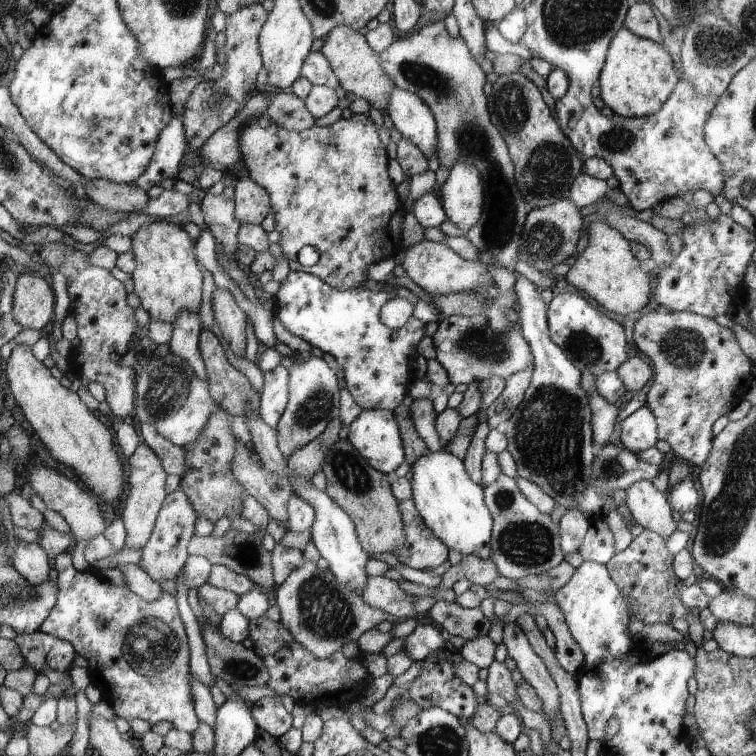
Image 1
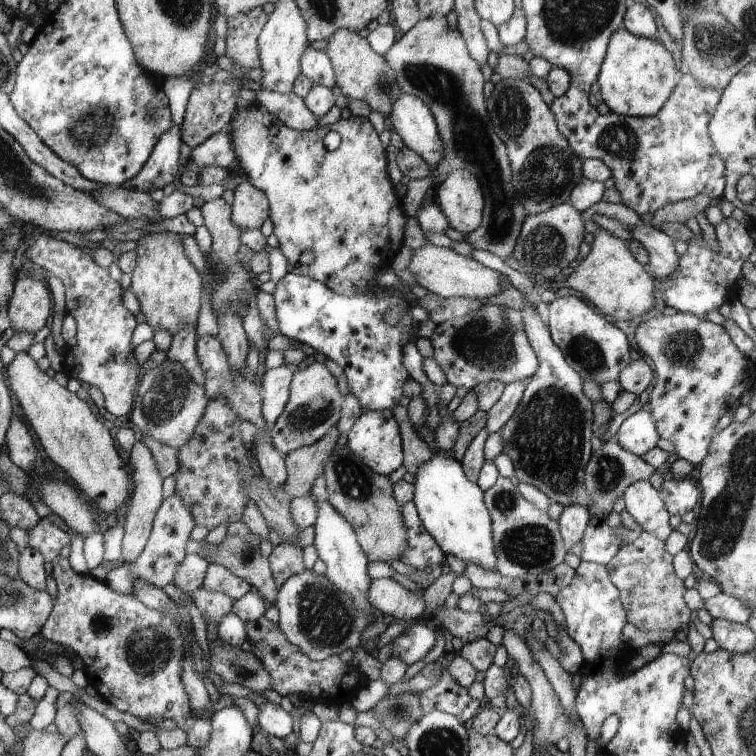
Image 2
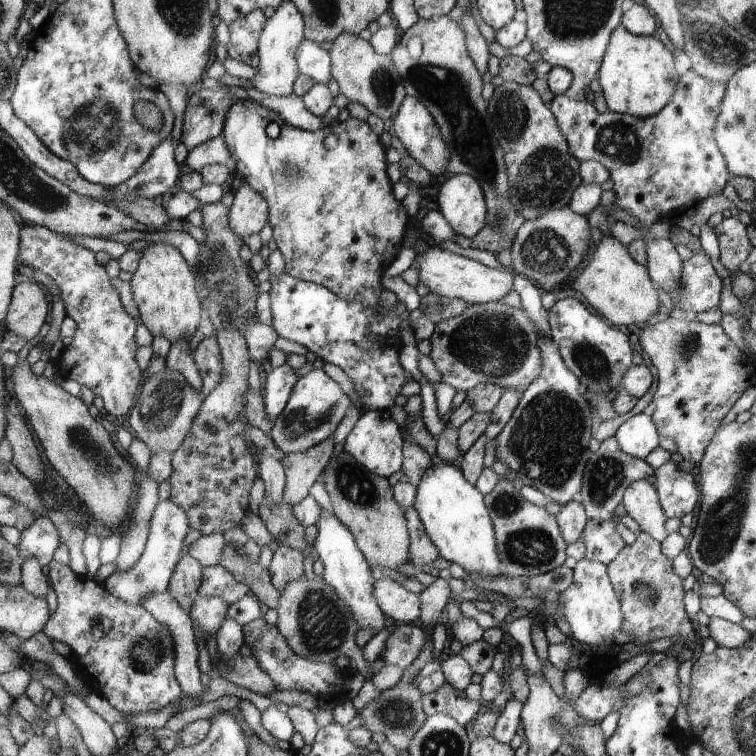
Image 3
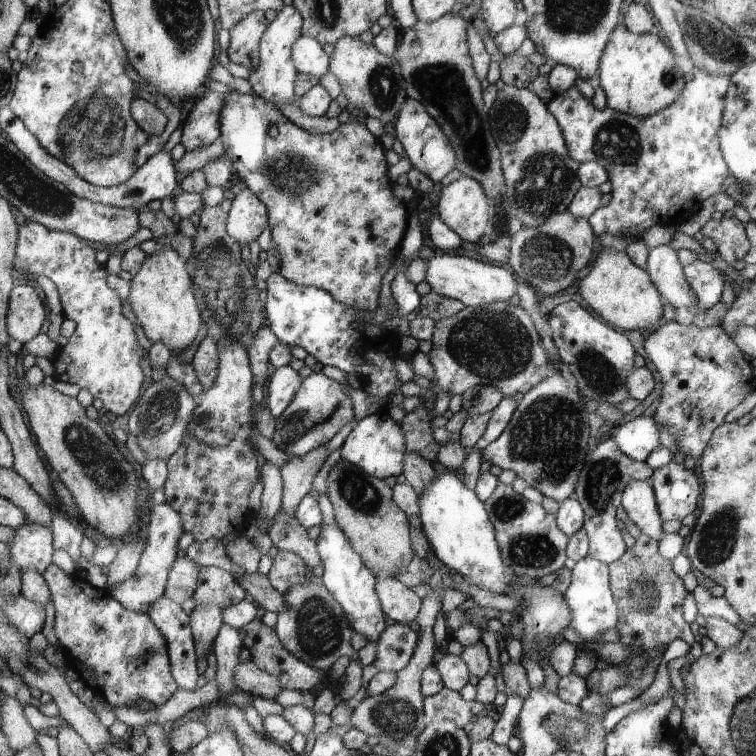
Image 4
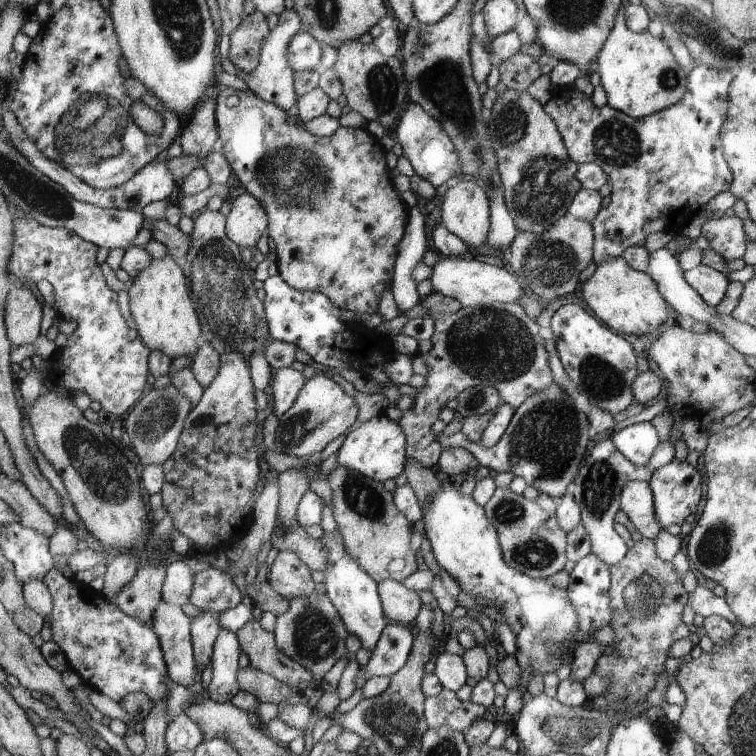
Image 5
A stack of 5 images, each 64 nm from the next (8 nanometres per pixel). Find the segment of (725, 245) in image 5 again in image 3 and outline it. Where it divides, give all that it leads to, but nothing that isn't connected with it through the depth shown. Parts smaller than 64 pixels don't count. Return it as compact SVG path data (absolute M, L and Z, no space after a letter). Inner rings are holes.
M724 218L718 226L714 226L714 233L720 243L720 261L731 274L740 271L740 264L752 251L752 244L748 240L746 226L740 222L739 218Z

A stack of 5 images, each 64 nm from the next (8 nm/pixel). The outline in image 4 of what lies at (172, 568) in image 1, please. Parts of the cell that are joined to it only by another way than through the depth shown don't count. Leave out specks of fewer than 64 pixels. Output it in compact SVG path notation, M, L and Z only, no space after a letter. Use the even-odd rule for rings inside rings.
M163 503L152 505L146 518L146 527L144 529L145 547L142 552L136 572L132 578L122 580L118 584L107 582L106 589L110 592L112 598L126 606L128 610L134 612L148 613L148 608L152 602L156 602L160 596L166 594L167 580L171 573L172 566L175 565L177 558L181 555L178 549L178 542L184 535L184 522L180 514L174 510L170 504Z

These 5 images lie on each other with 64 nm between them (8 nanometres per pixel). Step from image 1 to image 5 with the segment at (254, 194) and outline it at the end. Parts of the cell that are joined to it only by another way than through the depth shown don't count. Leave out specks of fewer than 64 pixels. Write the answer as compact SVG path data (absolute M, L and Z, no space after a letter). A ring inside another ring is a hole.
M246 192L232 203L225 222L228 238L242 248L253 250L262 234L266 235L266 213L259 199Z

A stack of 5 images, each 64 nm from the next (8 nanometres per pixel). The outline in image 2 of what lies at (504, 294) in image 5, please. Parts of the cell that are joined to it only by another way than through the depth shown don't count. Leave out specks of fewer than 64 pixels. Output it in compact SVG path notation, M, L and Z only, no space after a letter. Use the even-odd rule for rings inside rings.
M429 242L412 252L408 269L415 278L416 284L426 288L428 293L437 296L463 297L486 302L491 296L496 296L503 291L502 284L500 284L502 276L499 272L484 267L474 258L461 256L452 249L434 246Z

